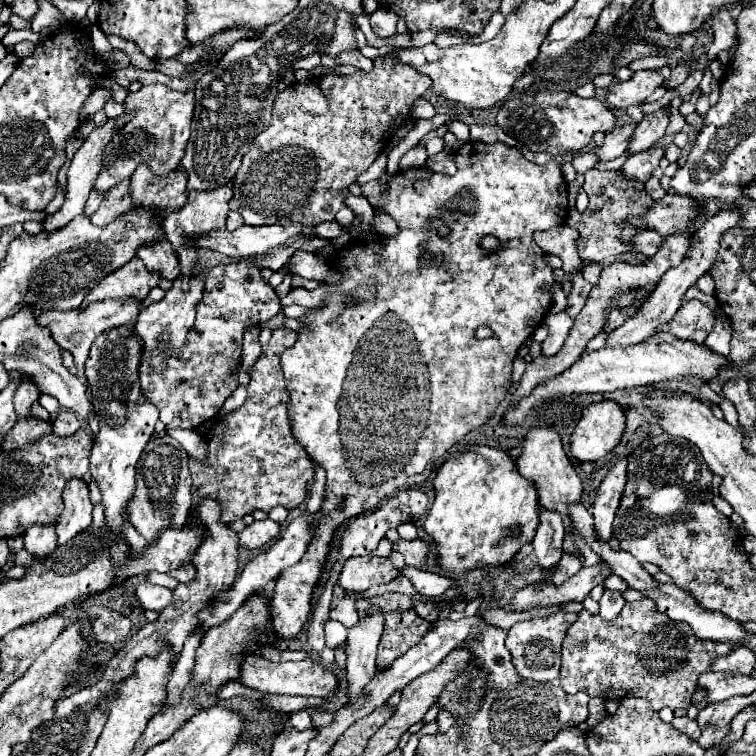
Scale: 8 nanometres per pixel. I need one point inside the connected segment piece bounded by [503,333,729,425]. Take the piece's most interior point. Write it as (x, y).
(662, 357)

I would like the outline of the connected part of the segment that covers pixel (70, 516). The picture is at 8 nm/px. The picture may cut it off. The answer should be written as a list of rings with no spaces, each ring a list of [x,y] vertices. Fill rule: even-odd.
[[[71,479],[63,491],[63,513],[57,519],[59,545],[65,545],[73,535],[89,527],[91,523],[91,499],[89,489],[83,479]]]

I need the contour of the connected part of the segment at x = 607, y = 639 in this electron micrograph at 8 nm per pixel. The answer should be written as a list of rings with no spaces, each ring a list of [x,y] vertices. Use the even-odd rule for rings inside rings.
[[[649,599],[629,601],[617,619],[605,621],[599,615],[589,615],[585,609],[579,611],[579,619],[569,627],[563,649],[561,649],[561,671],[559,683],[567,693],[585,691],[591,697],[601,699],[623,699],[623,697],[641,697],[649,701],[653,711],[661,707],[669,709],[689,709],[689,695],[697,685],[701,673],[711,669],[711,663],[717,657],[729,655],[737,645],[731,641],[709,641],[699,639],[687,623],[677,623],[667,615],[655,611]]]

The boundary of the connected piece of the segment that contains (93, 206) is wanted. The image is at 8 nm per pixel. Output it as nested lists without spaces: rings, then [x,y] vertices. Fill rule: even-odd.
[[[93,189],[91,195],[89,195],[89,199],[87,199],[87,205],[85,205],[84,208],[84,215],[93,215],[93,213],[99,209],[101,199],[103,199],[103,193],[97,191],[97,189]]]

